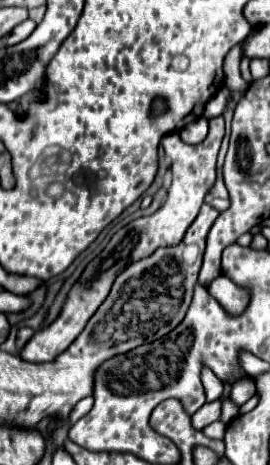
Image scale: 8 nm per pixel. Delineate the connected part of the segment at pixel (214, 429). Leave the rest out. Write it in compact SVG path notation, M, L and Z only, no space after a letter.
M215 421L215 423L207 425L207 427L203 429L203 433L205 433L209 439L223 439L223 435L225 435L225 425L223 425L221 421Z

